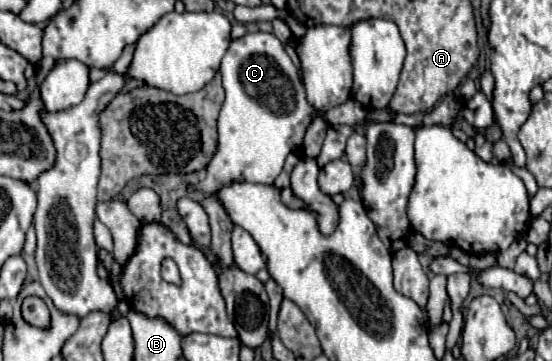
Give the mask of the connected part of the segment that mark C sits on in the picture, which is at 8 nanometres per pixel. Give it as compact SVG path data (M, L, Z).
M246 32L242 38L232 40L228 52L220 64L222 86L226 90L226 100L222 104L218 116L218 150L208 164L208 176L204 182L196 186L188 186L188 192L200 190L208 196L216 196L224 186L232 182L256 182L256 184L272 184L276 176L282 172L284 158L300 150L302 138L310 122L318 116L318 112L306 102L304 84L298 76L298 68L290 60L284 50L284 44L268 32Z

